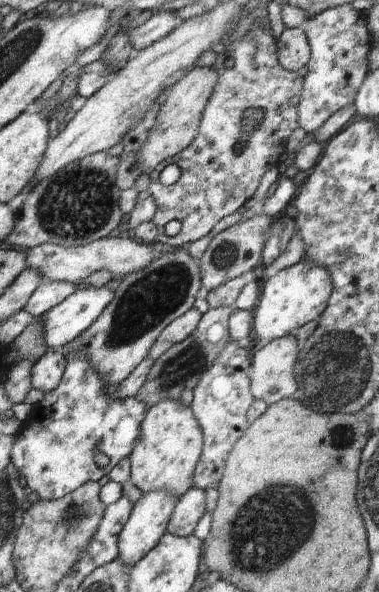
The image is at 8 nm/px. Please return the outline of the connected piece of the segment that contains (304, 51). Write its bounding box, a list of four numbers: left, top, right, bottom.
[276,27,310,71]

